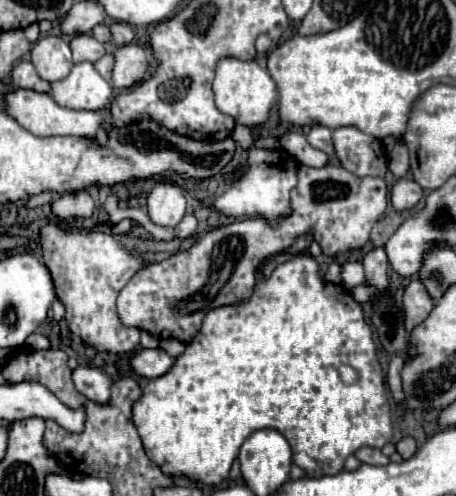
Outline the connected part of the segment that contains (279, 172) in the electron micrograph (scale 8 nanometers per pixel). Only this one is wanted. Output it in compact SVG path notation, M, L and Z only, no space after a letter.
M236 126L232 138L248 150L248 166L244 174L230 184L230 188L216 200L220 212L228 216L262 216L270 226L278 226L282 218L290 216L290 190L298 184L298 162L286 150L256 148L252 134L246 126Z

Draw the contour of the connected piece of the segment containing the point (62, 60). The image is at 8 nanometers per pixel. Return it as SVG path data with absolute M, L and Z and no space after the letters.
M42 36L36 40L36 44L30 50L30 60L36 66L40 78L46 82L56 82L66 78L72 64L70 46L62 36Z

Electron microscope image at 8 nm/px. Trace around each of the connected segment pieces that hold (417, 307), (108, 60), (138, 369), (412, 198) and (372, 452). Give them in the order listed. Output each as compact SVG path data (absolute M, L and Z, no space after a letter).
M412 280L402 296L402 308L404 308L404 326L410 332L414 326L426 320L430 310L434 308L434 302L430 300L426 288L420 280Z
M104 54L98 62L94 62L94 68L98 70L98 74L100 74L102 78L106 78L106 82L110 82L112 66L114 66L114 56L112 56L112 54Z
M160 348L154 350L136 350L130 358L130 366L138 376L158 378L170 370L174 360Z
M398 180L390 190L390 200L396 210L412 210L422 200L424 190L414 180Z
M360 448L356 454L354 454L360 462L364 462L364 464L372 464L372 466L386 466L390 460L388 460L388 456L384 456L378 448Z

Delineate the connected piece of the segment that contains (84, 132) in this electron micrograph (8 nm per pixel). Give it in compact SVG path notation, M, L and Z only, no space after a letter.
M16 88L4 96L6 112L28 132L36 136L86 136L96 138L96 130L100 128L100 112L86 112L86 110L70 110L58 106L50 94L40 94L26 88Z

